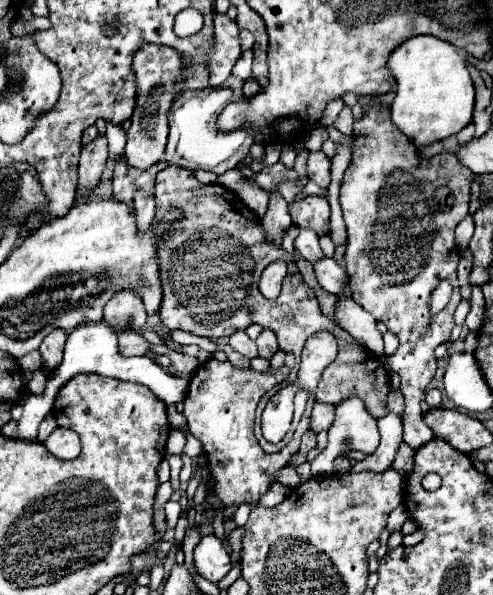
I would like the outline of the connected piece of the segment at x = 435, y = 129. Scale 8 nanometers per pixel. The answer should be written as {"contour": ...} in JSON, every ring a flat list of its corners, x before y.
{"contour":[[414,36,388,56,388,72,396,80,396,98,390,106,392,122,416,144,426,146,460,132,474,110,474,84,466,70,466,52,436,38]]}

